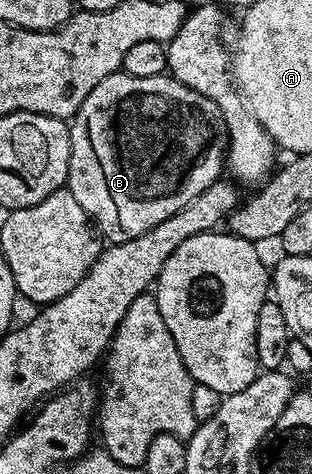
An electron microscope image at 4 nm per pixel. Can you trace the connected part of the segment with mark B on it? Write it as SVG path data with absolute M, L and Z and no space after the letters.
M121 70L114 73L113 76L108 76L102 82L98 82L98 86L94 86L94 90L90 90L86 102L82 102L76 115L71 117L70 135L72 138L70 146L72 165L68 167L67 191L71 192L78 202L78 206L82 206L82 210L92 221L97 233L105 241L114 244L121 244L130 238L138 238L138 234L146 234L146 230L150 230L150 226L158 226L158 222L166 222L166 218L170 218L170 214L178 214L178 210L182 210L182 206L186 206L186 202L198 198L198 194L202 194L202 190L206 190L206 186L221 179L226 168L228 127L222 114L216 104L210 102L210 98L198 94L198 90L190 90L190 86L182 86L182 82L175 80L171 74L154 78L134 78Z

